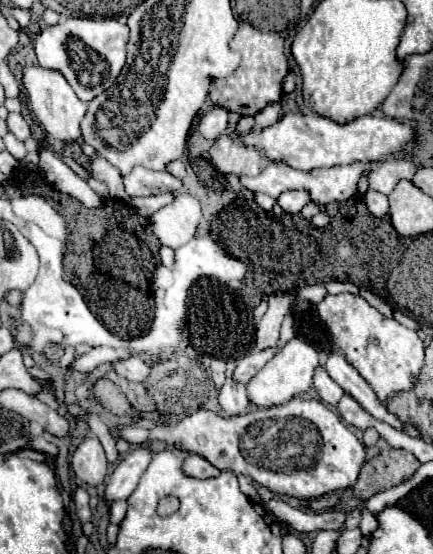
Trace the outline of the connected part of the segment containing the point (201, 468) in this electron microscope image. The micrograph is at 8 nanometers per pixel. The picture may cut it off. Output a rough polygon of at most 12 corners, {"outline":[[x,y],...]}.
{"outline":[[189,453],[183,459],[183,473],[197,479],[221,473],[201,455]]}

